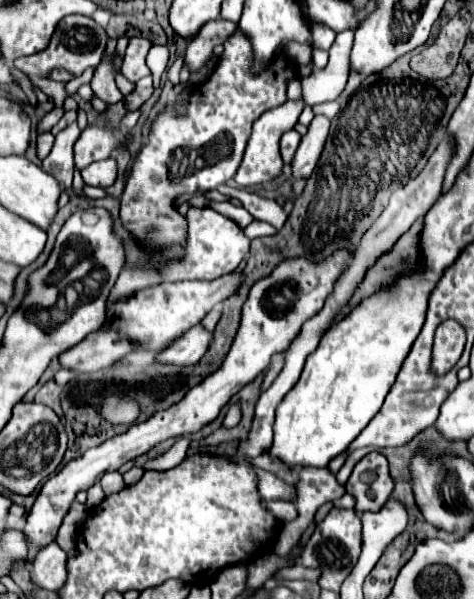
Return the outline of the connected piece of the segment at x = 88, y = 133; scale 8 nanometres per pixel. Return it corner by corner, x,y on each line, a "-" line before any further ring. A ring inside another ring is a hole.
103,119
103,125
87,125
81,137
75,143
75,167
77,171
85,169
87,165
101,161
117,149
121,139
115,133
115,127

